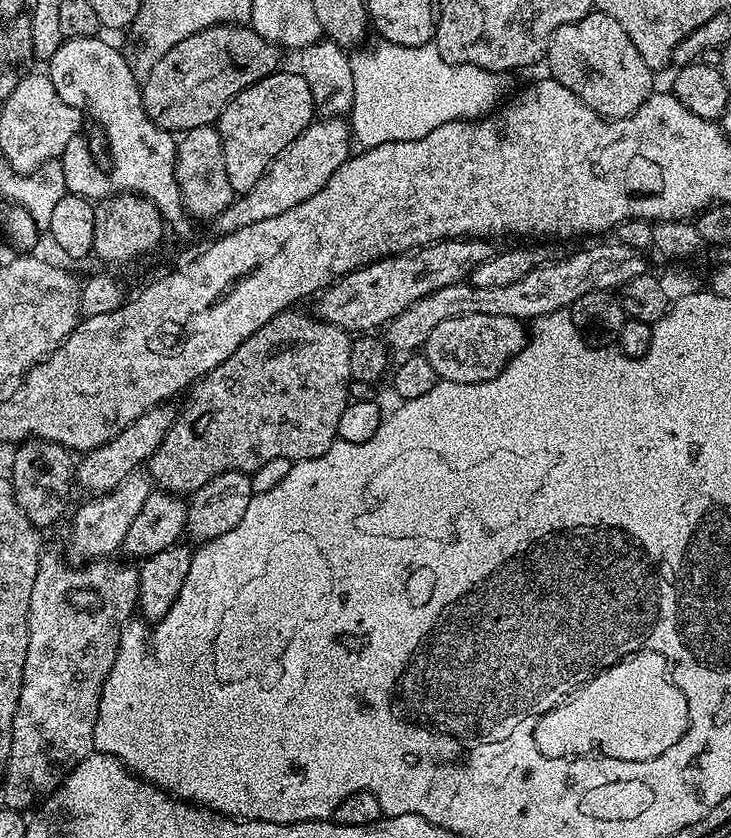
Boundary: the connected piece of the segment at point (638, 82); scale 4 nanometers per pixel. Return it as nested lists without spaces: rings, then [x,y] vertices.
[[[599,10],[554,30],[548,43],[547,64],[552,71],[549,72],[551,79],[566,86],[566,90],[573,92],[583,104],[590,105],[599,116],[610,120],[629,116],[654,91],[654,69],[646,66],[646,58],[630,42],[630,34],[614,18]]]

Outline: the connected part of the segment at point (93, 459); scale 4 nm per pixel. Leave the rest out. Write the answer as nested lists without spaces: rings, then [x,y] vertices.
[[[172,406],[152,408],[146,414],[139,416],[130,426],[126,426],[126,430],[122,430],[122,434],[118,434],[110,442],[83,453],[74,468],[75,483],[79,487],[81,484],[86,491],[92,492],[88,494],[103,494],[109,492],[114,486],[118,486],[118,482],[122,482],[122,478],[137,471],[145,461],[160,449],[164,435],[172,429],[178,412],[177,409],[168,407]]]

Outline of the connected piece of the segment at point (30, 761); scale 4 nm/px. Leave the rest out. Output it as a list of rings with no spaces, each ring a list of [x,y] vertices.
[[[44,558],[40,561],[40,569],[34,578],[34,590],[30,590],[26,662],[22,670],[12,741],[8,762],[2,768],[3,807],[25,810],[31,804],[39,805],[64,783],[64,777],[76,765],[90,755],[100,695],[116,661],[120,634],[124,625],[133,619],[140,599],[139,571],[131,563],[111,564],[112,562],[111,559],[101,558],[83,566],[67,568],[60,560]]]

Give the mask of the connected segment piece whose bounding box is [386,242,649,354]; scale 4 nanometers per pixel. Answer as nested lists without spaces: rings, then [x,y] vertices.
[[[619,242],[612,244],[592,244],[565,260],[545,262],[539,264],[530,274],[518,278],[510,286],[474,286],[470,282],[446,286],[442,290],[434,290],[426,298],[414,302],[398,318],[394,318],[386,325],[386,340],[400,351],[400,354],[412,354],[423,349],[426,338],[438,322],[446,322],[446,318],[458,318],[466,314],[494,314],[514,318],[521,322],[531,322],[539,316],[554,314],[561,310],[571,309],[582,294],[591,292],[612,292],[623,289],[630,282],[630,278],[638,278],[649,271],[644,261],[645,253],[639,248],[631,248]]]

